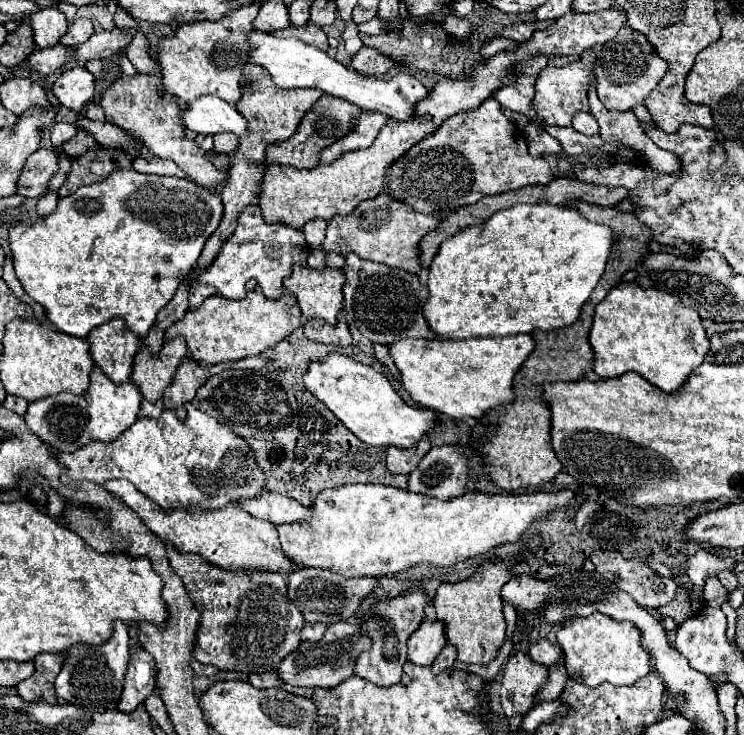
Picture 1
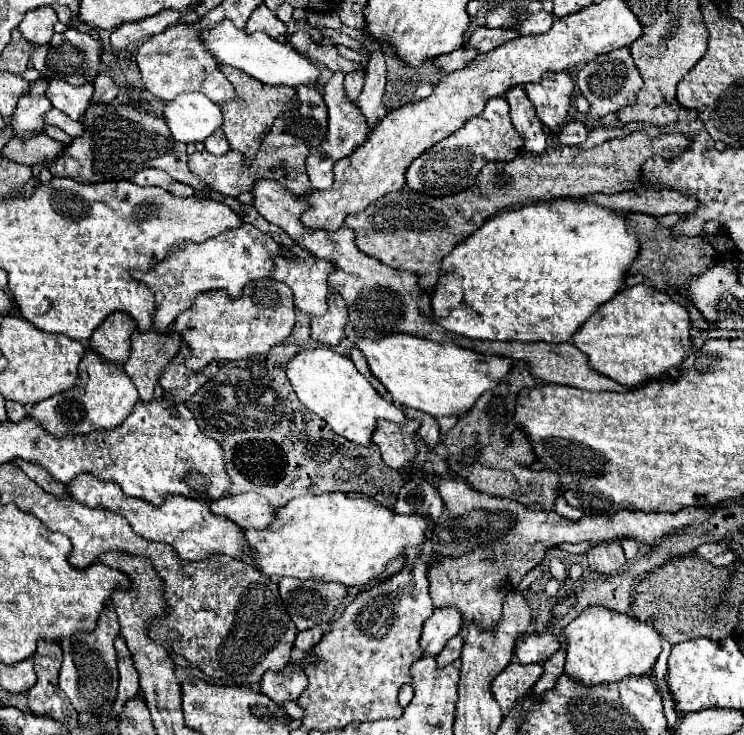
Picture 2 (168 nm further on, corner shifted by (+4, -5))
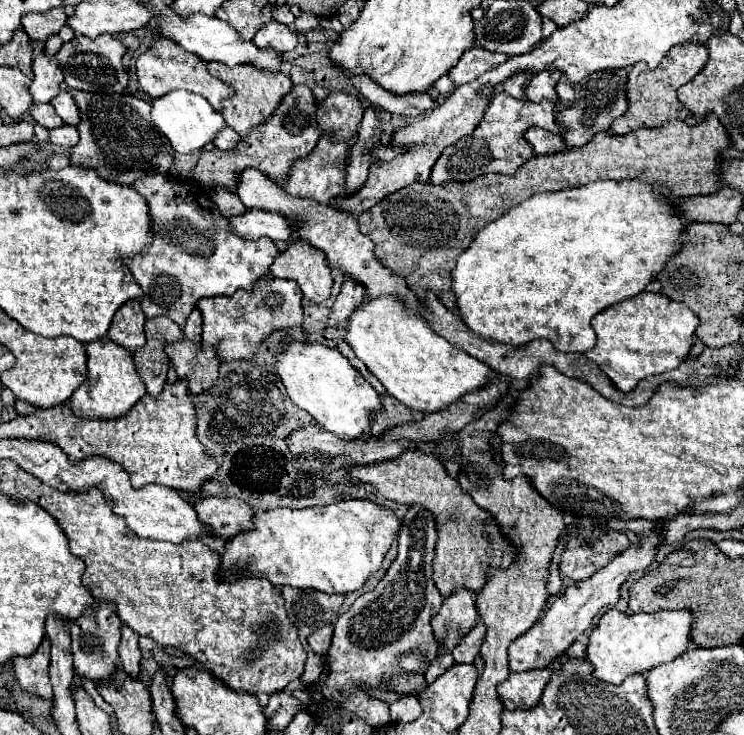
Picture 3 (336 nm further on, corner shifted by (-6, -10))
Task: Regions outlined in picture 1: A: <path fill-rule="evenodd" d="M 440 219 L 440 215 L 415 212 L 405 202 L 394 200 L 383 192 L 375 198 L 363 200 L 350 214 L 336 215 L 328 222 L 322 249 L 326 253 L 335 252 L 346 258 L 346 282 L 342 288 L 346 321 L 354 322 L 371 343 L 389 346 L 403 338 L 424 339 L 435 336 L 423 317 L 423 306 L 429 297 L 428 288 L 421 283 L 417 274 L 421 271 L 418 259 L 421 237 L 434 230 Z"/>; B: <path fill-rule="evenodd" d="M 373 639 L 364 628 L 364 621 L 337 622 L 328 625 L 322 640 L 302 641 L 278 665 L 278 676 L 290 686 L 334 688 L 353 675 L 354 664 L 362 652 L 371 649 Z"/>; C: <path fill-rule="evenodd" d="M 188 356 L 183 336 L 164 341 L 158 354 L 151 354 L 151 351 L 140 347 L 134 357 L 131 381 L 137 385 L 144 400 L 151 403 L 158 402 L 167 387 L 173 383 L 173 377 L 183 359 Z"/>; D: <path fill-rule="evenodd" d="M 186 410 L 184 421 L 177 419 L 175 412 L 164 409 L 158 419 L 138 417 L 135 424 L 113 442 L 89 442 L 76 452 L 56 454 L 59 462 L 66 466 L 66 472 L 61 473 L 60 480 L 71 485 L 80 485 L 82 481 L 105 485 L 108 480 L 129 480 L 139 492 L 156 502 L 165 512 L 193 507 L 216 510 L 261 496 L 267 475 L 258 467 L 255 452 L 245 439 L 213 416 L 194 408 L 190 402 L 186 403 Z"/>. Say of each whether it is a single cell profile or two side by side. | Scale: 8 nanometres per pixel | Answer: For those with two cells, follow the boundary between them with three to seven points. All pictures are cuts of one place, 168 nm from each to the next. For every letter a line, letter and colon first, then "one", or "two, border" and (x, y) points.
A: two, border (345, 257), (349, 252), (353, 251), (364, 259), (404, 269), (416, 275)
B: one
C: one
D: one

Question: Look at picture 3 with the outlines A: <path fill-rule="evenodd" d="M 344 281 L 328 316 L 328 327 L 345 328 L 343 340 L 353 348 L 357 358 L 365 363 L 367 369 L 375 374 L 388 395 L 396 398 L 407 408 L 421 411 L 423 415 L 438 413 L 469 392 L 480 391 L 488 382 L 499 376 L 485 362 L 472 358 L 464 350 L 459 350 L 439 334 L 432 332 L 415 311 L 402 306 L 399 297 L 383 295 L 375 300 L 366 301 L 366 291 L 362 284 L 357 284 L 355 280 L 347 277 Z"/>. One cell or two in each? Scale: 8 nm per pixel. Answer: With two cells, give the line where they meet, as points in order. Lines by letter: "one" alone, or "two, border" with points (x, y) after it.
A: two, border (365, 301), (350, 315), (346, 327)

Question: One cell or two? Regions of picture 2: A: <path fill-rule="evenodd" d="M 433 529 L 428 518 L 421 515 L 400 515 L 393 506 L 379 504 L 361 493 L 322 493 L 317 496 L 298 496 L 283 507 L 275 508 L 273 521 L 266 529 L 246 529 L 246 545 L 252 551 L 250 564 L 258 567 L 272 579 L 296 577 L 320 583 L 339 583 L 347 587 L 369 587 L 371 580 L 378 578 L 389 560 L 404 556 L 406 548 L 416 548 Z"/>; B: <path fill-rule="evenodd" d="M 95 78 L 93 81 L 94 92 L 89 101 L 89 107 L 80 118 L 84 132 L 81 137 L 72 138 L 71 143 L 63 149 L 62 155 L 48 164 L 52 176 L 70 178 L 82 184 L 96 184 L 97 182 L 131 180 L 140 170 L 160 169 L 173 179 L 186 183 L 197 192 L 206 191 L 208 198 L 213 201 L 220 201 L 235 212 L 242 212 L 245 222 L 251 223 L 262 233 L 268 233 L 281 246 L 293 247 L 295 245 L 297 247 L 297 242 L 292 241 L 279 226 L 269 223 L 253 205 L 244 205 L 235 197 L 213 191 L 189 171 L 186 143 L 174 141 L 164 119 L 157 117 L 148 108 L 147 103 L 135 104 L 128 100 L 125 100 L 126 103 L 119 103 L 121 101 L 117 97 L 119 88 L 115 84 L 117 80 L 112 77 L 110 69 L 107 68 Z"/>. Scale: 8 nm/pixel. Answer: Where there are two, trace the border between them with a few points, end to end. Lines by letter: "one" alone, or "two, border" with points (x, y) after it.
A: one
B: two, border (117, 100), (107, 104), (96, 102), (89, 104)

